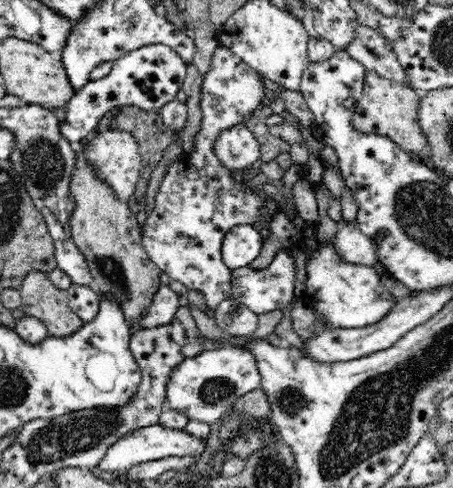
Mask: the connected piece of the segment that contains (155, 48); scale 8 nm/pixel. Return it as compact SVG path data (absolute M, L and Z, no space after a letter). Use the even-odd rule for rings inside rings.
M163 44L141 46L128 52L112 62L112 68L105 77L88 81L80 88L80 92L75 92L68 101L66 119L60 122L62 137L77 145L82 140L88 139L90 131L98 126L98 122L106 112L116 111L126 105L159 112L164 106L177 100L176 95L188 74L186 68L188 68L187 62L184 62L174 49Z

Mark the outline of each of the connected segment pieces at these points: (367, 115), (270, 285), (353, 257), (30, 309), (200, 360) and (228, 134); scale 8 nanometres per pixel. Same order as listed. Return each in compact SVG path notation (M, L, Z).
M367 70L363 96L357 103L351 124L358 132L374 133L390 137L398 146L416 156L427 144L426 135L418 123L421 94L414 88L382 78L377 72Z
M290 248L275 252L272 262L262 270L252 269L249 266L231 272L231 295L242 302L256 315L282 311L286 306L294 303L294 281L296 280L296 266Z
M355 223L338 229L332 241L339 258L348 264L372 267L376 262L374 244Z
M28 272L19 292L24 315L42 322L49 336L70 337L85 324L70 309L67 292L56 288L46 272Z
M226 346L215 350L205 350L194 358L185 360L170 374L166 384L166 402L168 409L185 413L190 421L202 421L209 425L216 422L240 398L260 389L262 376L259 374L257 359L246 347Z
M240 123L220 132L213 146L214 154L230 170L242 170L260 158L257 141Z

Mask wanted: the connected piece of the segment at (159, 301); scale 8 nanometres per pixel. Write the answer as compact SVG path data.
M160 285L152 305L149 305L147 314L143 316L134 329L131 329L131 334L154 328L154 326L170 324L175 319L176 311L180 307L179 302L178 294L173 292L169 285Z

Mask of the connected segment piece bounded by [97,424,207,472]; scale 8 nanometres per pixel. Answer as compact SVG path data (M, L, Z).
M154 424L150 427L138 428L130 435L120 438L112 447L108 448L108 452L104 454L102 460L98 462L98 468L102 470L126 470L141 462L151 460L160 460L172 456L202 456L206 452L207 442L204 438L191 436L186 430L171 430L163 428L160 424Z

